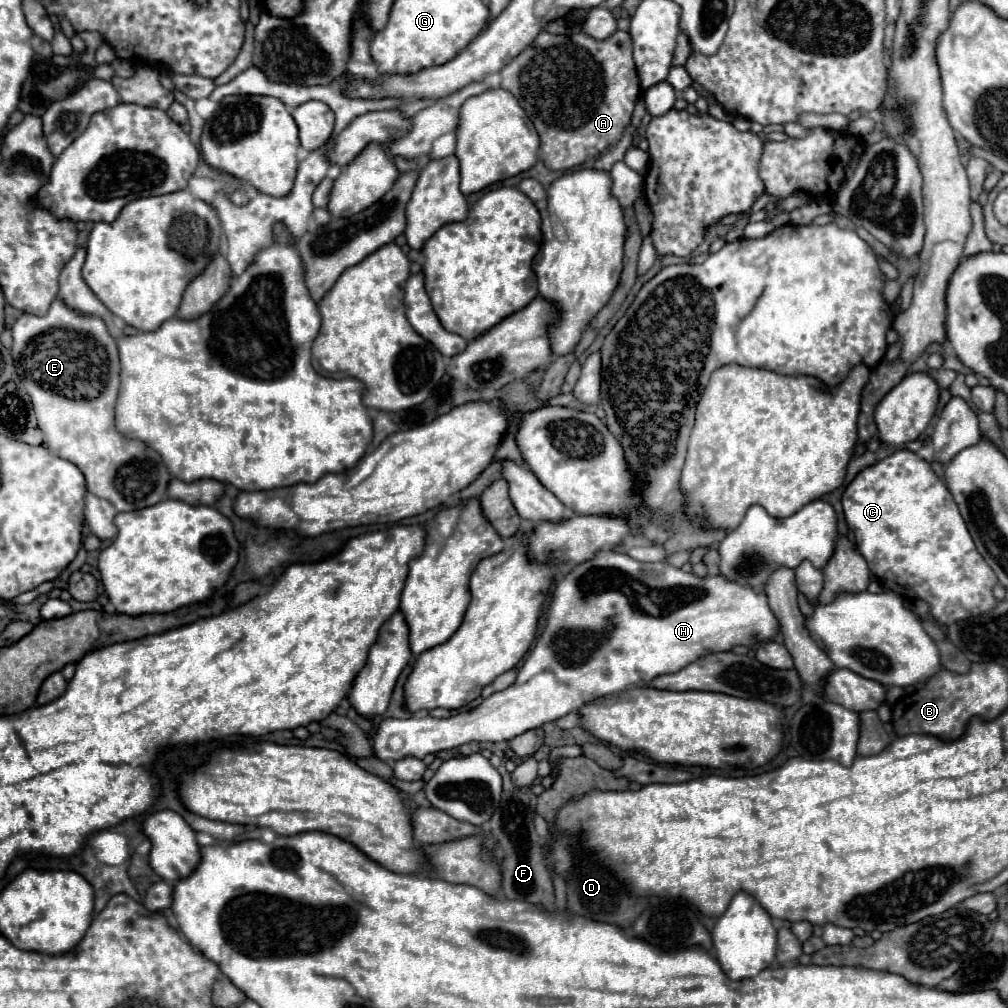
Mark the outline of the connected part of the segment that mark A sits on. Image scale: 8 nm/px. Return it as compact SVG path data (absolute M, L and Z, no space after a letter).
M545 30L501 70L501 88L511 92L541 138L541 160L549 170L569 170L589 158L597 158L613 148L631 124L631 114L641 92L637 70L633 64L633 44L627 32L617 30L607 40L595 40L585 32L557 36Z

